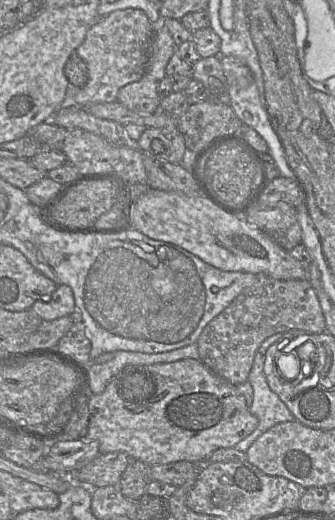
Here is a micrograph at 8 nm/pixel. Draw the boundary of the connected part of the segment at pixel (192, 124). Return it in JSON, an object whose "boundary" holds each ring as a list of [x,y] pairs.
{"boundary":[[[207,100],[190,105],[186,113],[177,120],[177,129],[182,133],[187,149],[193,153],[216,138],[233,136],[242,125],[243,122],[231,105],[216,104]]]}

